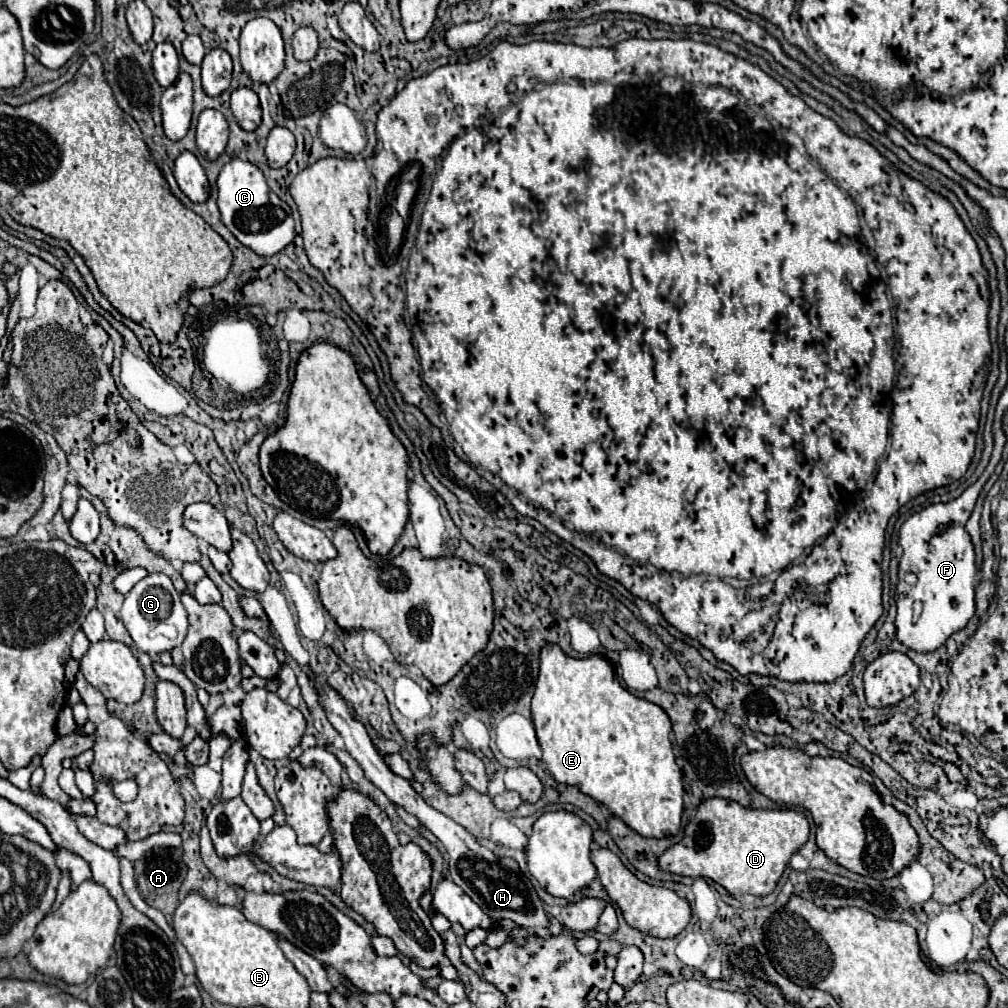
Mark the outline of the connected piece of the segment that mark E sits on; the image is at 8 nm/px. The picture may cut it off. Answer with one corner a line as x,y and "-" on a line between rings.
546,645
540,655
540,675
532,697
532,719
544,753
542,761
558,783
578,787
600,801
642,837
674,837
680,831
684,785
672,751
670,717
656,703
640,699
622,687
614,667
602,655
574,659
558,645

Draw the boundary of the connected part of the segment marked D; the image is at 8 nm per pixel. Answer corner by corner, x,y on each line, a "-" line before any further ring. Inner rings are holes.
704,799
696,809
696,815
688,821
684,837
680,843
672,845
658,859
660,869
686,875
686,877
706,877
720,883
730,895
768,895
776,889
788,861
798,849
808,841
810,825
800,811
772,811
772,809
750,809
728,799

